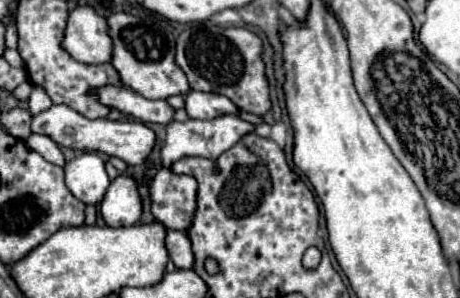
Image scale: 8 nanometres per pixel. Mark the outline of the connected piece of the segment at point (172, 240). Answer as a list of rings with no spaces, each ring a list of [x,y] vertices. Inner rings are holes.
[[[166,229],[166,251],[170,255],[170,259],[174,261],[174,265],[178,269],[190,269],[194,263],[194,255],[190,251],[190,239],[186,239],[186,235],[182,231],[174,231],[174,229]]]

